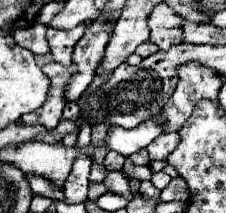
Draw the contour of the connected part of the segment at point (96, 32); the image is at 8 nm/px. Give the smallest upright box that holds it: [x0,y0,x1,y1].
[65,17,111,103]

